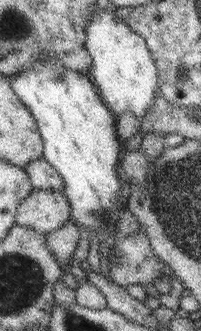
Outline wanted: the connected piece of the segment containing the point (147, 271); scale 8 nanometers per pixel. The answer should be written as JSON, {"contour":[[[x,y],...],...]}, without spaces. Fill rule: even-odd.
{"contour":[[[140,227],[139,232],[134,236],[126,237],[122,242],[117,243],[112,253],[115,254],[115,258],[113,258],[111,268],[107,268],[106,270],[110,280],[124,288],[132,284],[142,284],[142,286],[146,288],[148,296],[157,299],[161,306],[166,306],[166,308],[170,308],[170,310],[174,312],[178,311],[180,308],[180,295],[182,295],[182,290],[184,290],[185,286],[178,277],[172,274],[173,271],[154,252],[143,228]],[[160,277],[171,277],[172,279],[169,286],[174,289],[172,289],[168,294],[161,294],[154,286],[155,281],[158,281]]]}

